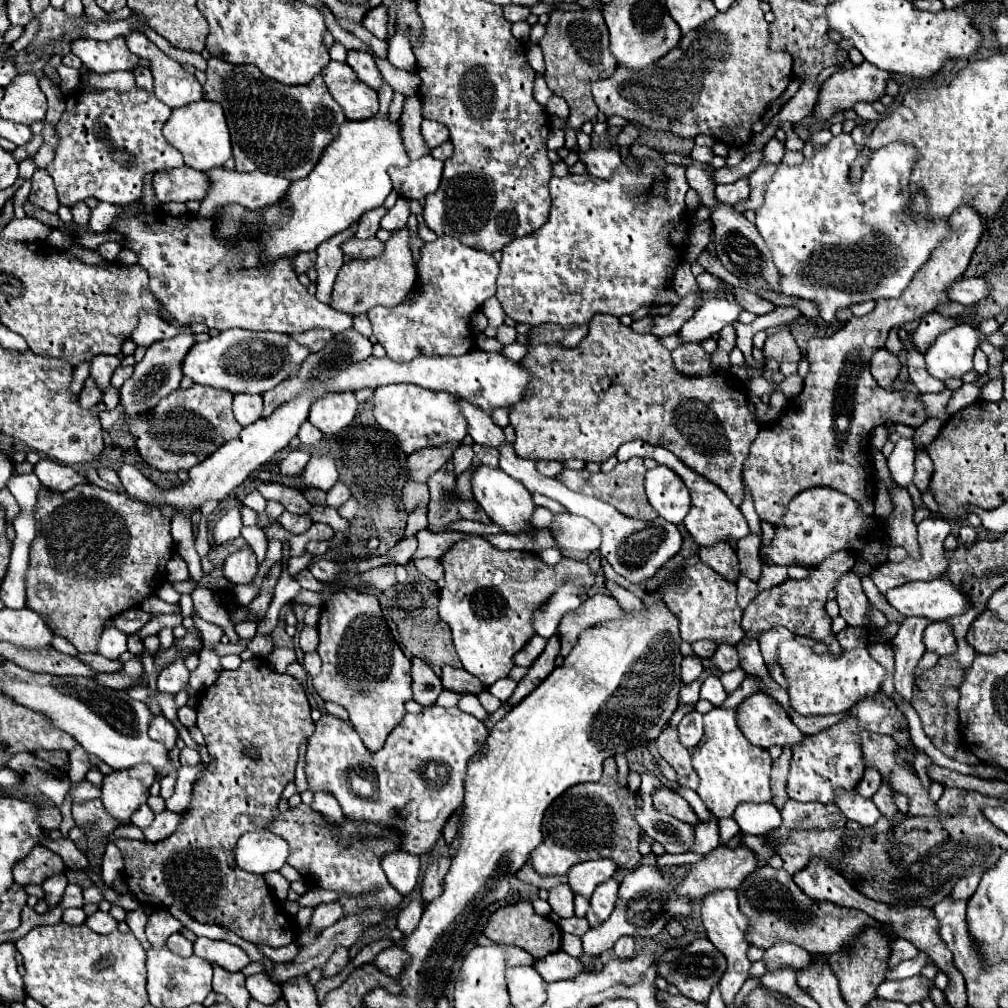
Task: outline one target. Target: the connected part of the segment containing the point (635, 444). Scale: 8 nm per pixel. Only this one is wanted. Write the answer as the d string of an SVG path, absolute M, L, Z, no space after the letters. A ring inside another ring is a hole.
M630 441L630 443L624 443L624 445L616 451L618 461L628 461L630 457L640 457L640 445L644 445L644 441Z

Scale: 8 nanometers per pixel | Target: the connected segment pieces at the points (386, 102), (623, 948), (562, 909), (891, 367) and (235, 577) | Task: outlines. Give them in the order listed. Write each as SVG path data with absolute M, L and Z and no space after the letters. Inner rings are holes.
M384 83L384 89L380 89L378 97L380 97L380 111L376 113L378 117L386 117L388 115L388 107L390 107L390 101L392 101L392 89L388 83Z
M620 937L618 941L616 941L616 945L614 945L614 953L616 955L634 955L634 951L636 951L636 941L634 941L634 937Z
M558 885L558 887L548 889L548 903L558 917L562 919L574 917L572 901L574 901L574 891L568 885Z
M878 349L878 351L872 355L870 371L872 371L872 377L876 379L878 385L890 387L890 383L896 379L896 375L898 375L898 371L900 371L900 361L898 361L896 355L888 353L886 349Z
M242 547L242 549L234 551L224 563L224 577L234 585L252 583L256 571L258 571L258 563L256 563L256 555L250 547Z

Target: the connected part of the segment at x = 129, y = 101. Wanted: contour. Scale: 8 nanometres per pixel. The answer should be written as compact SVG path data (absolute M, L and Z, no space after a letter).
M136 85L126 93L114 89L70 93L62 119L56 125L60 145L54 161L46 167L58 189L60 203L72 207L86 197L108 203L142 201L144 177L148 173L184 165L180 151L162 135L170 113L172 109L164 105L154 91L144 91Z

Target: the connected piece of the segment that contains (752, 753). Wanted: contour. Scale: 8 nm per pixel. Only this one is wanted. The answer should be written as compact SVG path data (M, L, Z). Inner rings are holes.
M714 707L704 715L704 737L694 747L692 767L700 777L696 793L704 805L718 817L732 817L740 803L768 803L772 801L770 771L772 757L768 749L752 745L736 725L736 709Z

